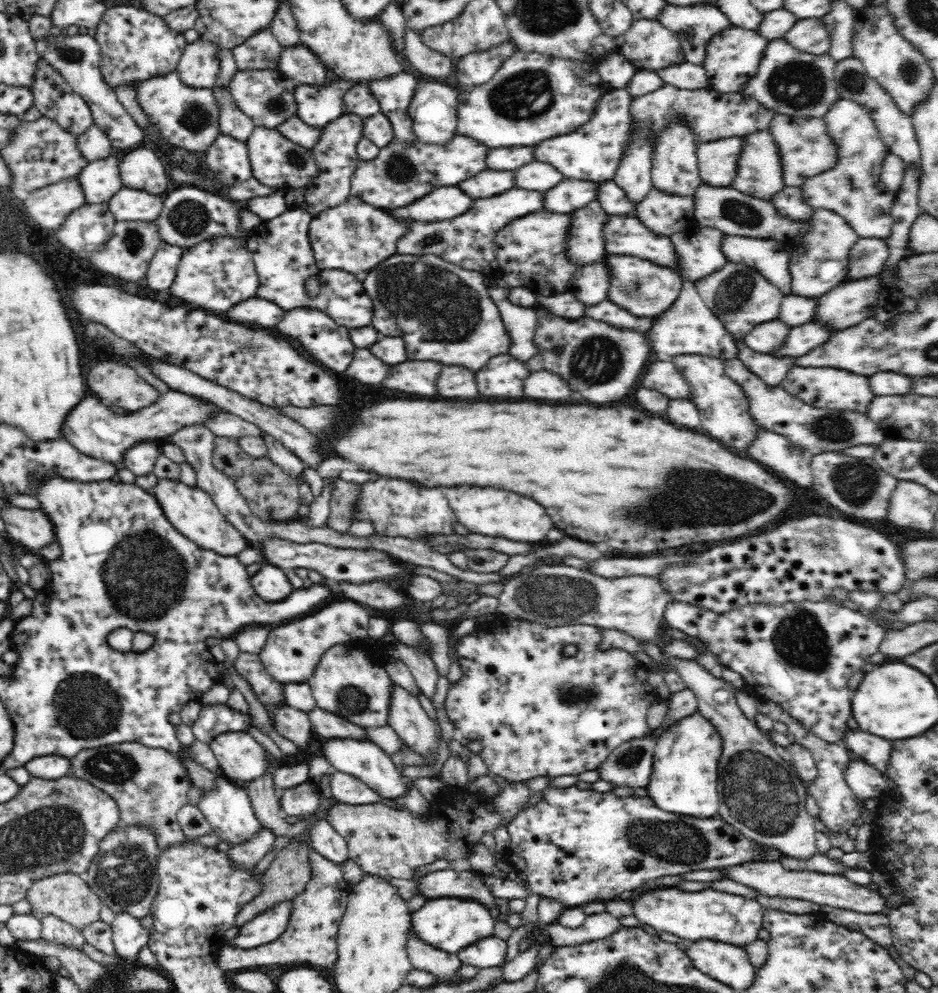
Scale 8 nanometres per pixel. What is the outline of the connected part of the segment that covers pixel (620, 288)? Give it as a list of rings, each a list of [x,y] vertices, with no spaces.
[[[607,253],[603,258],[610,269],[610,288],[606,300],[624,307],[633,315],[657,317],[679,298],[684,280],[675,269],[628,254]]]

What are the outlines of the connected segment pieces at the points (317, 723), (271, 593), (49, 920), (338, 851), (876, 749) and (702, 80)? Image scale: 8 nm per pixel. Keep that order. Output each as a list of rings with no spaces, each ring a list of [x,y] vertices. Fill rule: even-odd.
[[[319,707],[316,710],[310,710],[308,719],[312,721],[314,734],[321,740],[334,737],[350,737],[352,739],[368,739],[366,731],[362,727],[340,718],[334,714],[328,713]]]
[[[265,563],[261,570],[250,577],[256,594],[266,602],[284,600],[293,590],[286,571],[279,566]]]
[[[40,915],[42,940],[52,942],[54,945],[76,947],[82,951],[85,938],[74,926],[60,920],[54,915]]]
[[[316,818],[310,829],[311,845],[318,854],[338,863],[338,866],[350,859],[346,840],[332,828],[330,821]]]
[[[849,729],[839,744],[844,744],[846,750],[852,750],[864,761],[874,765],[882,774],[886,774],[890,754],[892,754],[891,740],[860,729]]]
[[[683,63],[663,68],[657,71],[665,84],[686,90],[700,90],[709,88],[706,69],[703,65]]]

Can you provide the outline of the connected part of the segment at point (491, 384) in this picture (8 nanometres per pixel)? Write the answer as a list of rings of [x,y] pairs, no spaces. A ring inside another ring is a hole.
[[[510,353],[500,354],[490,358],[488,366],[476,372],[476,380],[478,380],[478,392],[482,396],[490,396],[490,398],[518,398],[522,396],[522,378],[528,376],[526,365],[522,361],[518,361]]]

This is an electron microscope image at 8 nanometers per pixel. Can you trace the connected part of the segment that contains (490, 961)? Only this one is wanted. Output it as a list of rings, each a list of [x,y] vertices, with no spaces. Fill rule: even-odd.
[[[494,936],[483,938],[470,946],[459,950],[455,955],[463,962],[475,968],[501,966],[506,960],[507,942]]]

